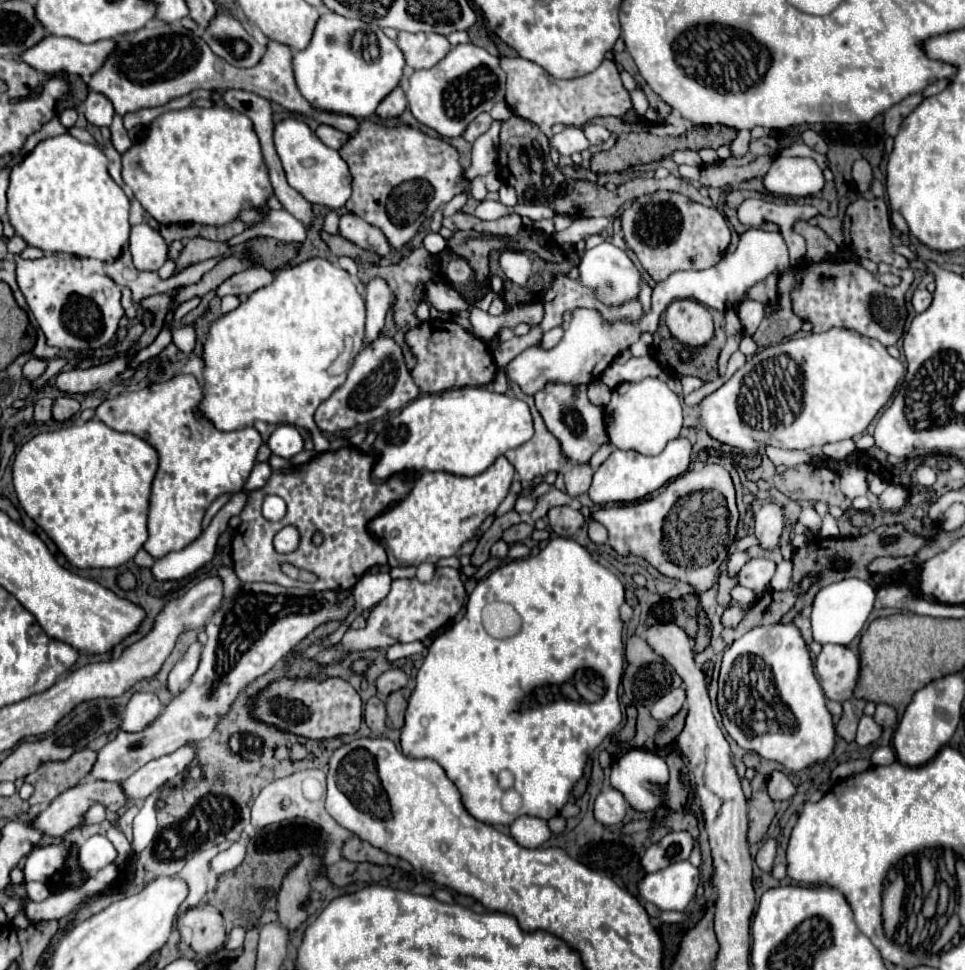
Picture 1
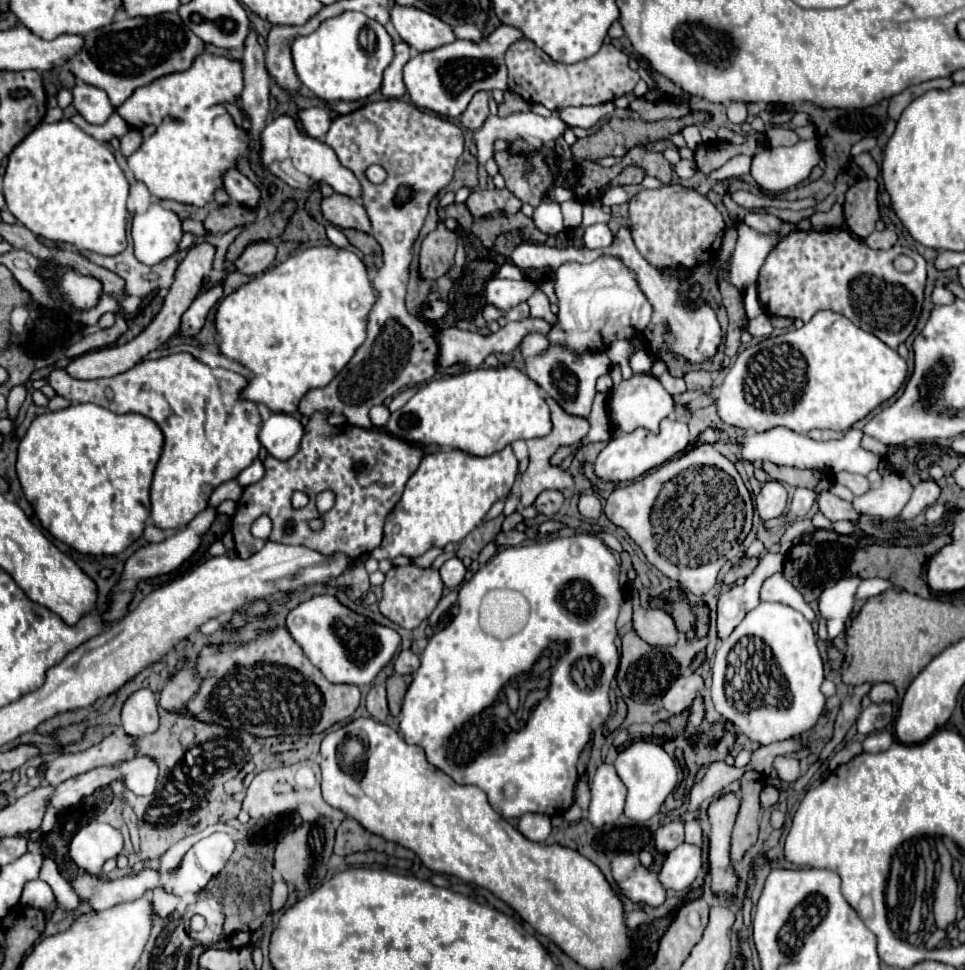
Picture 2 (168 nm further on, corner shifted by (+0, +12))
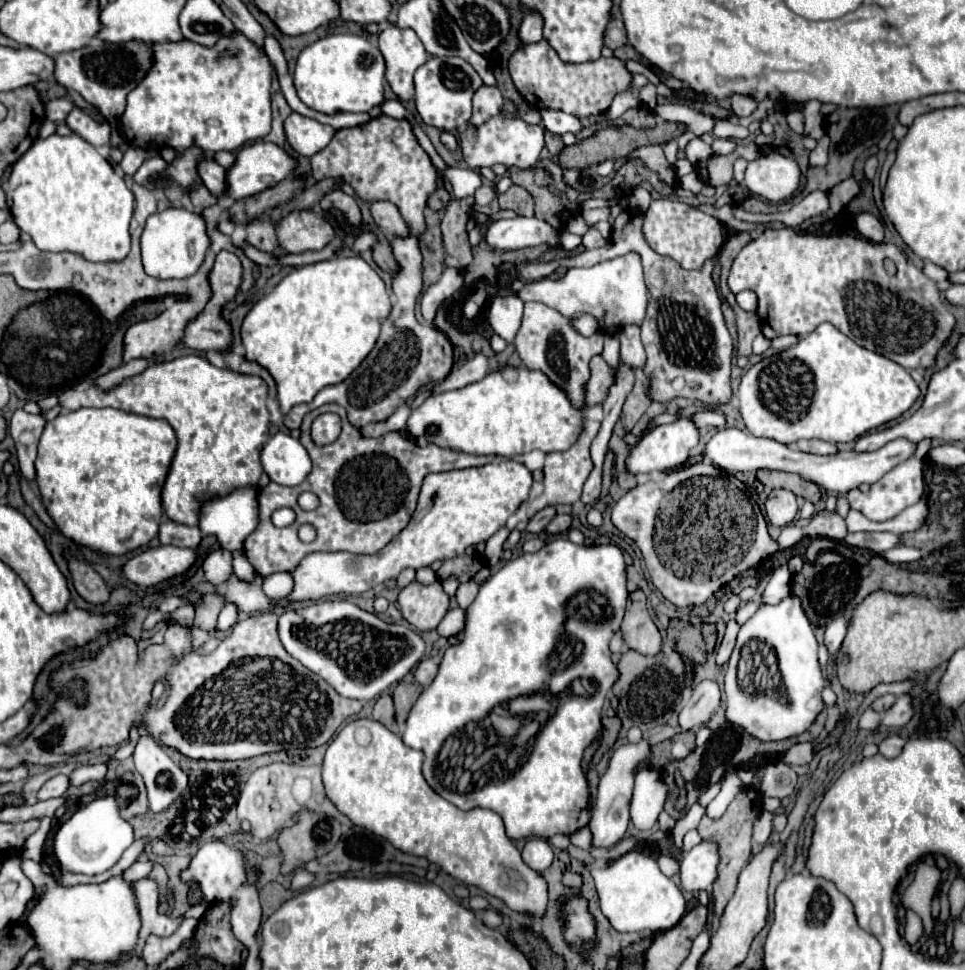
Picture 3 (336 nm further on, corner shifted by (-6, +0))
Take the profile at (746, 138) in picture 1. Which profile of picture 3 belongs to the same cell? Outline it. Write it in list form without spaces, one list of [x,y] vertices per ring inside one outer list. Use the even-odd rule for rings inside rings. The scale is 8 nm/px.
[[[733,95],[731,97],[731,107],[733,107],[733,113],[737,117],[749,117],[755,111],[757,101],[751,99],[751,97],[745,97],[745,95]]]

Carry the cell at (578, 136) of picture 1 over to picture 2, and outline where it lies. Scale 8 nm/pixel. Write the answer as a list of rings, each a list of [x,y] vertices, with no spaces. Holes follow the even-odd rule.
[[[511,113],[507,117],[489,115],[485,123],[475,131],[475,145],[477,145],[477,161],[479,165],[485,165],[487,159],[493,157],[495,141],[503,139],[507,143],[513,143],[515,139],[539,139],[543,143],[555,141],[565,131],[565,121],[561,121],[557,115],[541,117],[535,113]]]

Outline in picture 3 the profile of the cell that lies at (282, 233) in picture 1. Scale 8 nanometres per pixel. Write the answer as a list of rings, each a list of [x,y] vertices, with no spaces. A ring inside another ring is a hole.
[[[213,159],[199,163],[199,175],[203,179],[203,185],[215,197],[223,197],[223,189],[227,189],[227,177],[223,177],[223,173],[227,173],[227,171],[221,165],[217,165]]]

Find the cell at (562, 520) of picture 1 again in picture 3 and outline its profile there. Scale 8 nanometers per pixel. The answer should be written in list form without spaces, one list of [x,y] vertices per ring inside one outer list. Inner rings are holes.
[[[555,507],[541,509],[539,513],[535,513],[535,515],[531,517],[531,521],[529,521],[529,525],[527,525],[527,531],[529,531],[529,533],[541,533],[553,517],[555,517]]]

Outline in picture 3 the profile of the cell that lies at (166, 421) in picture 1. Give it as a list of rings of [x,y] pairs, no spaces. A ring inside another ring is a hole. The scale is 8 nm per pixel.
[[[187,355],[169,363],[151,365],[141,375],[131,377],[131,381],[133,385],[119,385],[111,391],[101,391],[93,383],[83,381],[61,391],[59,403],[69,411],[77,411],[83,407],[113,407],[135,415],[165,419],[173,427],[177,435],[177,451],[161,493],[163,511],[169,521],[193,527],[199,523],[199,499],[207,501],[207,497],[223,497],[223,493],[231,493],[231,489],[259,483],[259,477],[263,473],[259,453],[263,443],[269,439],[269,411],[265,405],[267,385],[261,377],[219,369],[205,357]]]

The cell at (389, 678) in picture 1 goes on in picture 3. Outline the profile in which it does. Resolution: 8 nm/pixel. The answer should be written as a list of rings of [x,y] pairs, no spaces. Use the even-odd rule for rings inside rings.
[[[423,659],[423,661],[419,661],[417,667],[413,669],[413,679],[415,679],[419,685],[423,685],[423,687],[431,685],[431,681],[435,679],[435,675],[437,675],[437,663],[435,663],[433,659]]]

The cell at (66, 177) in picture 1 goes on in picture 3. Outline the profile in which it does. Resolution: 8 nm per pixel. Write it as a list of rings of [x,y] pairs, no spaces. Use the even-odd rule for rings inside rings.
[[[77,133],[67,137],[51,135],[47,139],[37,139],[31,149],[13,165],[13,171],[7,181],[7,207],[17,223],[17,227],[31,235],[33,243],[41,251],[71,251],[83,255],[87,261],[107,263],[123,261],[131,251],[129,223],[133,217],[135,197],[125,185],[123,177],[115,173],[113,165],[97,153],[97,149],[83,141]]]

